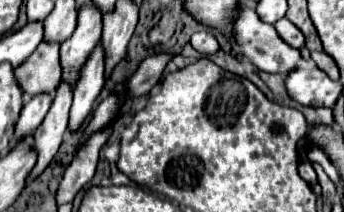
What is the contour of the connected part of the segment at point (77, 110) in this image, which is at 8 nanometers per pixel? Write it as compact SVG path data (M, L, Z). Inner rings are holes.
M100 44L90 54L90 62L86 62L86 68L82 68L82 80L74 88L74 102L70 108L70 122L68 132L78 132L82 122L90 116L94 102L104 86L104 60L102 60L102 48Z

